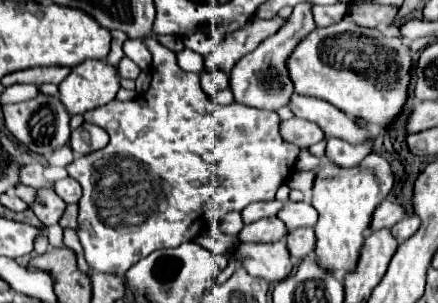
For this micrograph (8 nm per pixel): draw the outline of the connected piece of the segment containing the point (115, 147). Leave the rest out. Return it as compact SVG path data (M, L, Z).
M146 37L146 39L142 39L142 43L152 53L152 69L158 69L152 75L150 89L144 95L138 95L136 99L130 99L130 101L118 101L118 99L114 99L114 101L106 103L104 107L98 107L98 109L94 109L90 113L84 113L84 121L86 123L94 123L94 125L106 129L106 133L110 135L110 143L104 149L96 151L96 153L90 153L90 155L84 155L84 157L76 157L68 165L68 175L74 177L82 185L82 189L84 189L84 195L82 195L82 199L78 203L80 209L78 209L78 227L76 227L80 245L84 249L84 259L90 265L92 271L104 271L104 273L116 273L116 275L124 275L134 263L138 263L138 259L150 255L156 249L178 247L180 243L194 241L202 233L202 227L206 225L204 215L206 215L210 203L222 203L222 213L228 213L228 211L242 211L246 205L250 205L254 201L274 199L276 189L282 183L286 183L288 175L294 169L296 157L300 153L300 147L294 147L292 143L286 143L282 139L282 135L278 131L278 123L282 123L282 119L278 117L278 113L260 111L260 109L254 109L254 107L248 107L248 105L240 105L240 103L232 103L232 105L220 107L216 101L208 99L208 95L202 91L198 73L188 73L188 71L182 71L178 67L176 55L170 49L166 49L164 45L160 45L154 37Z

